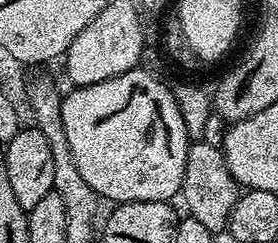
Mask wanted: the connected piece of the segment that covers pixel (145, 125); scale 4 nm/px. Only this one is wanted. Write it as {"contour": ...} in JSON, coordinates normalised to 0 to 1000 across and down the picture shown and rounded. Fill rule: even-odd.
{"contour":[[[486,276],[424,317],[338,350],[255,362],[259,374],[219,403],[223,514],[281,704],[345,802],[385,831],[615,831],[658,782],[669,630],[687,584],[626,379],[583,337],[572,313]]]}

